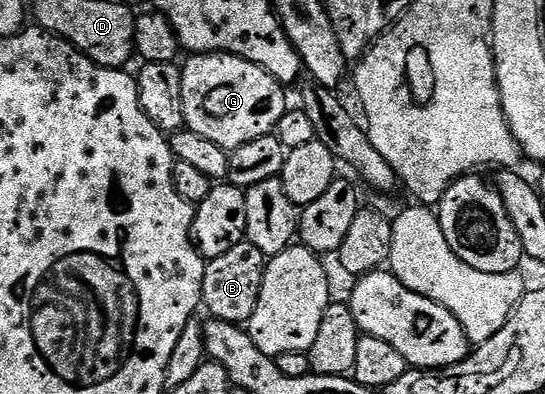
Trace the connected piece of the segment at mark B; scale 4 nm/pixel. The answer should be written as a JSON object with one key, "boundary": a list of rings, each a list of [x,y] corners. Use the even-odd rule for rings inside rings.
{"boundary":[[[242,243],[226,250],[226,254],[207,261],[204,265],[202,278],[202,294],[200,299],[203,307],[208,307],[208,316],[214,320],[231,324],[247,325],[248,319],[258,306],[258,294],[262,294],[262,278],[266,267],[266,258],[258,246]]]}

